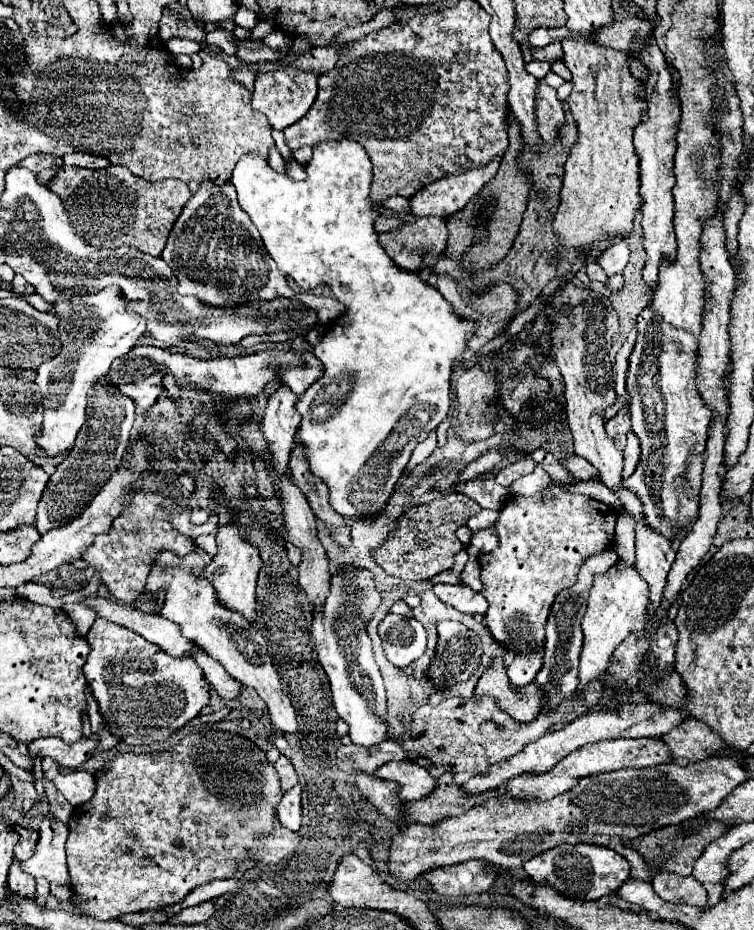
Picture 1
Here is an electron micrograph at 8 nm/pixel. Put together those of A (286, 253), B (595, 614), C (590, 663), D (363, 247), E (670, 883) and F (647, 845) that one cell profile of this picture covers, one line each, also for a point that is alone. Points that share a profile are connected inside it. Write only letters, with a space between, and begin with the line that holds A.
A D
B C
E
F

